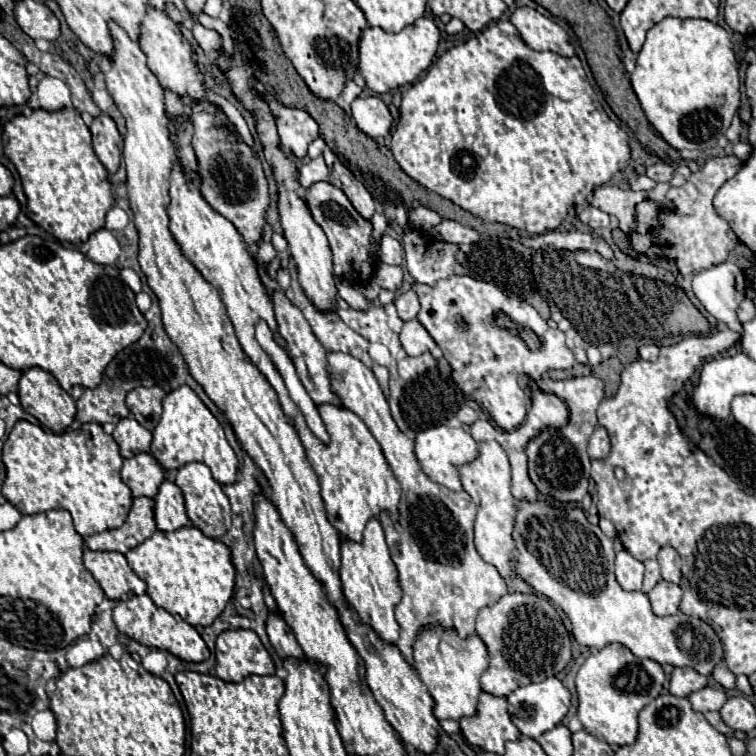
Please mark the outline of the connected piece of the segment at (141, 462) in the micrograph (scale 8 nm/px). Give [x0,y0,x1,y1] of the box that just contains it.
[120,453,164,497]

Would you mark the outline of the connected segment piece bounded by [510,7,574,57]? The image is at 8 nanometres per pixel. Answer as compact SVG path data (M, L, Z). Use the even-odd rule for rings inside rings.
M518 7L510 15L510 23L518 29L522 41L534 51L554 51L564 57L574 55L568 33L552 19L532 7Z

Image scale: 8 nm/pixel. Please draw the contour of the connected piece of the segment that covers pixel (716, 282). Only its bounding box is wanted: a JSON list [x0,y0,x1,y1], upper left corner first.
[692,261,744,333]

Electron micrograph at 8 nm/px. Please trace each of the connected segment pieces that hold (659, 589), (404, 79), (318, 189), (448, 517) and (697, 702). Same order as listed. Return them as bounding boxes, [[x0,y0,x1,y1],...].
[[650,581,682,615],[358,17,440,93],[304,181,378,283],[326,351,508,663],[688,687,726,713]]

